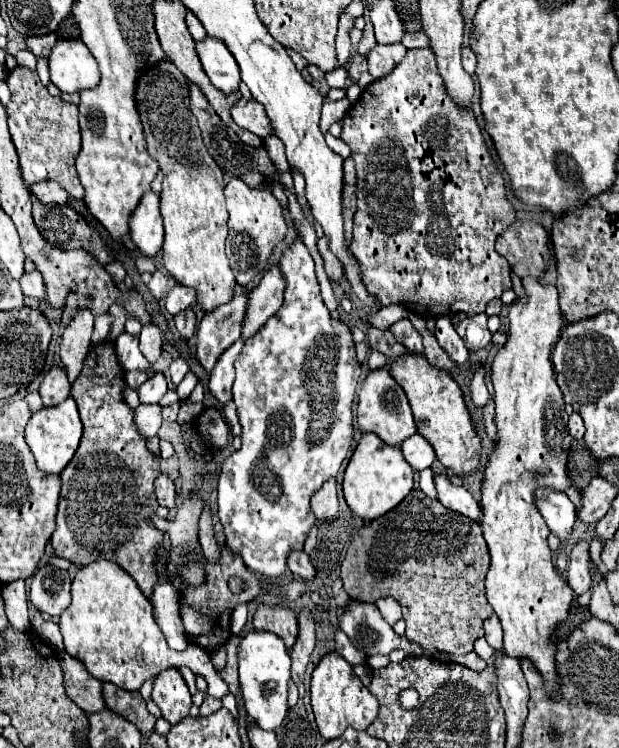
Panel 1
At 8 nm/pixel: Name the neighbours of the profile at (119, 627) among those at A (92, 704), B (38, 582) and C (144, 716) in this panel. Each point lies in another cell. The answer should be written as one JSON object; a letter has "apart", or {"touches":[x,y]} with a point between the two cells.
{"A":{"touches":[83,665]},"B":{"touches":[70,598]},"C":{"touches":[120,687]}}

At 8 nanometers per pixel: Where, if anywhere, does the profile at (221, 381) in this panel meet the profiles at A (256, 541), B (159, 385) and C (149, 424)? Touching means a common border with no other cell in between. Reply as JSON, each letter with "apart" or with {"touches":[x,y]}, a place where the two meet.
{"A":{"touches":[234,370]},"B":"apart","C":"apart"}

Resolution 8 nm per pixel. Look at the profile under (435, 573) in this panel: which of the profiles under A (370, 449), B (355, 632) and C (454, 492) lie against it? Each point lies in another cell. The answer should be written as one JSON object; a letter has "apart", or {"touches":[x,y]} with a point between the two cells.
{"A":{"touches":[392,509]},"B":{"touches":[414,643]},"C":{"touches":[456,511]}}

